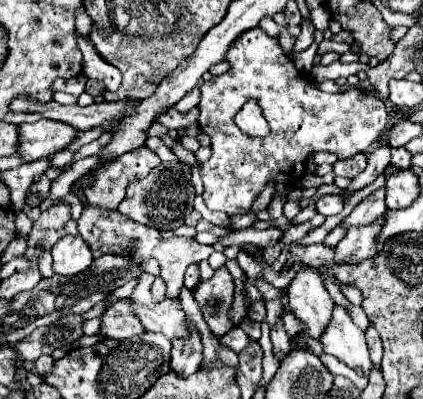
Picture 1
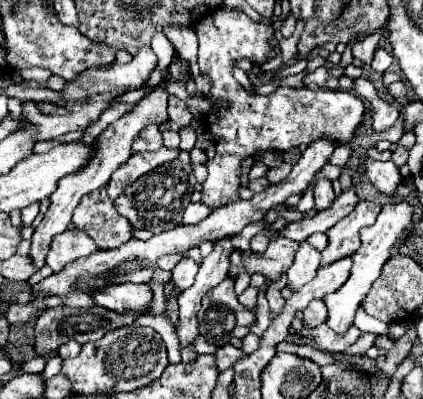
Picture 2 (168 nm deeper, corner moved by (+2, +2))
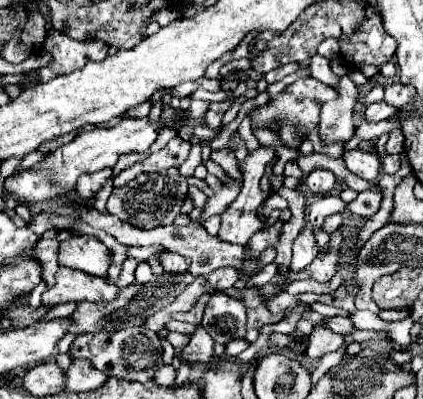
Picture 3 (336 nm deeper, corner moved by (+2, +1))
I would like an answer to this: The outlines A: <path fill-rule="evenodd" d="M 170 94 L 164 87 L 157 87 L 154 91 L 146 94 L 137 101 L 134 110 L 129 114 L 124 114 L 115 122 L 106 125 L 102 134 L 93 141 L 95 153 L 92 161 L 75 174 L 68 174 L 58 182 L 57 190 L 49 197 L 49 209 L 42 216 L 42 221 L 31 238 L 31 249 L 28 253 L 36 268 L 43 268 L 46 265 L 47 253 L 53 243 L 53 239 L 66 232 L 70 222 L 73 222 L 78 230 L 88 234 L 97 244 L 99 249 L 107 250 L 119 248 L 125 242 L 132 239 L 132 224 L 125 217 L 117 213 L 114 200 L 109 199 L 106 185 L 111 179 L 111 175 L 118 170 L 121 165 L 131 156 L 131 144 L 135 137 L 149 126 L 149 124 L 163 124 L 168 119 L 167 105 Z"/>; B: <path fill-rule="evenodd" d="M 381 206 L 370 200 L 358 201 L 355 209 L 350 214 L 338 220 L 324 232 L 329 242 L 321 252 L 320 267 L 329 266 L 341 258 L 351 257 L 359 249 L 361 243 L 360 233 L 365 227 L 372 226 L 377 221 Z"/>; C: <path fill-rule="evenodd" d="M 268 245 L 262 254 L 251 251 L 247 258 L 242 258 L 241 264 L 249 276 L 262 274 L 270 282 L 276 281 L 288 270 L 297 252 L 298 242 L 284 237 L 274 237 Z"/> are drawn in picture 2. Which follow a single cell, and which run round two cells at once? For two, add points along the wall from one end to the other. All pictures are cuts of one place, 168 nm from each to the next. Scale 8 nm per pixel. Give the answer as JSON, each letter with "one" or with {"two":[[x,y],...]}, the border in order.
{"A":{"two":[[105,186],[103,185],[87,193],[78,202],[72,211],[72,221]]},"B":"one","C":"one"}

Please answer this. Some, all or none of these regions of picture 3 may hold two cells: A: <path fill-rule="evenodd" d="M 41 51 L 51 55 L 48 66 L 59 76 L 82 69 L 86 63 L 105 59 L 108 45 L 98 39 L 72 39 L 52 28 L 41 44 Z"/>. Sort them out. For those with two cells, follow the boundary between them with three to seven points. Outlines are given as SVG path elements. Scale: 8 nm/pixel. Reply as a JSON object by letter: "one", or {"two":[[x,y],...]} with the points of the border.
{"A":"one"}

